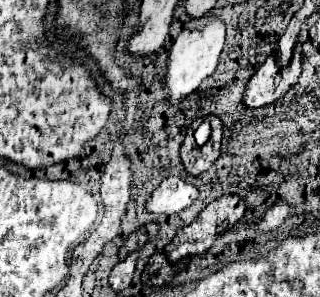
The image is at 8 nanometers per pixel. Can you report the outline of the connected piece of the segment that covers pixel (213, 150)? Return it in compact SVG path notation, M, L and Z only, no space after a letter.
M207 116L211 124L211 138L207 144L197 146L193 140L193 128L187 130L187 136L181 144L181 160L185 170L191 176L199 176L201 172L209 170L211 164L219 158L219 146L221 146L221 136L223 136L223 124L217 116Z

